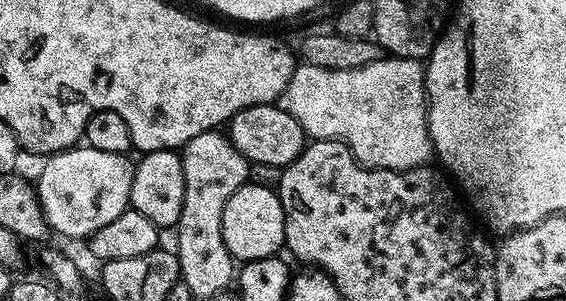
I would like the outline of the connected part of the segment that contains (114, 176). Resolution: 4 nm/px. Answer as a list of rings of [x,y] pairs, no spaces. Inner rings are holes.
[[[87,144],[48,155],[35,185],[50,231],[65,238],[88,240],[99,228],[111,224],[111,220],[130,209],[134,163],[129,160],[126,155],[99,152],[99,148]]]

